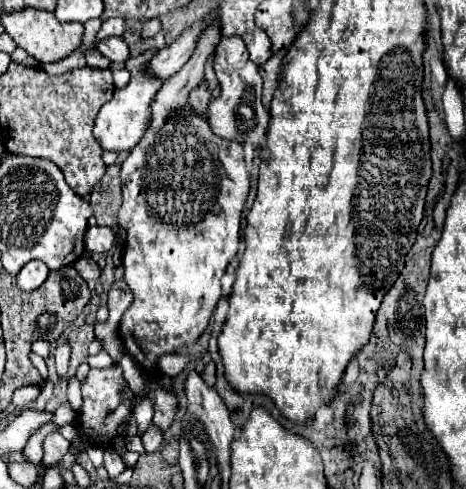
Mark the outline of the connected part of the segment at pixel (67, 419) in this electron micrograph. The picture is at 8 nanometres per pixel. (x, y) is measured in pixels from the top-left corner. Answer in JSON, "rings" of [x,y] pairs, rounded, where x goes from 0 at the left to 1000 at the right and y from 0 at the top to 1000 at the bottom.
{"rings":[[[137,822],[137,826],[129,826],[129,830],[120,834],[120,847],[116,847],[112,859],[116,859],[124,871],[137,871],[137,867],[152,865],[159,859],[161,847],[155,830],[150,830],[146,822]]]}

